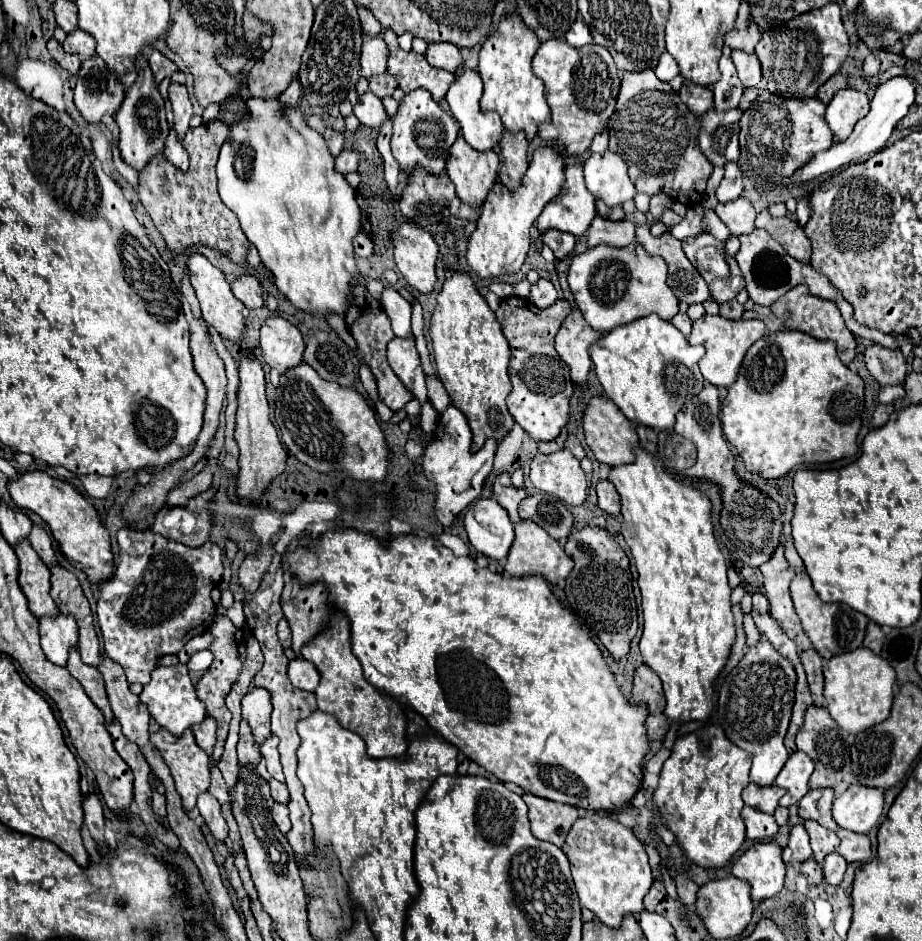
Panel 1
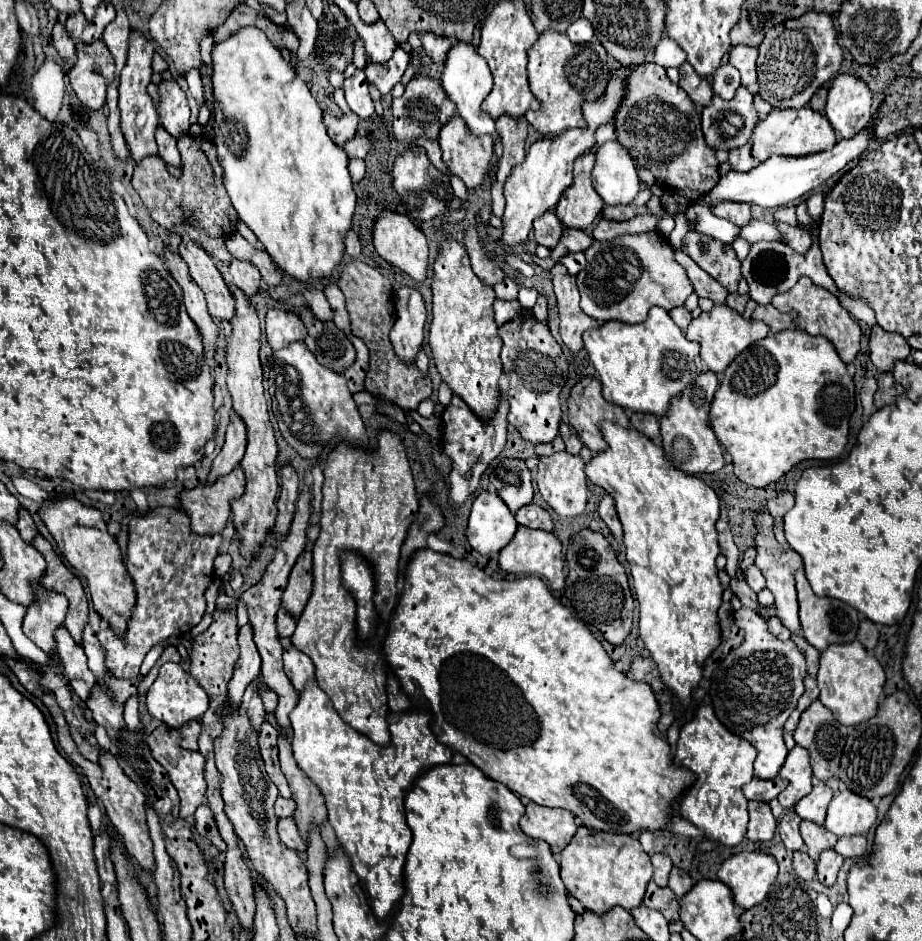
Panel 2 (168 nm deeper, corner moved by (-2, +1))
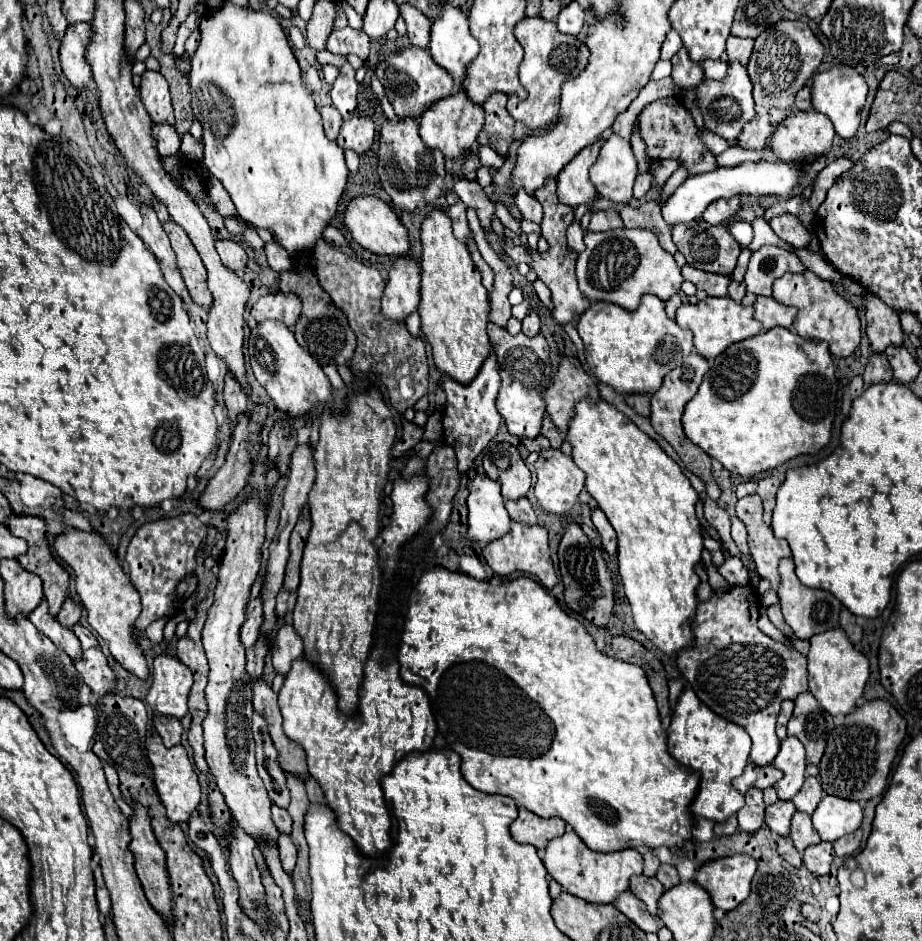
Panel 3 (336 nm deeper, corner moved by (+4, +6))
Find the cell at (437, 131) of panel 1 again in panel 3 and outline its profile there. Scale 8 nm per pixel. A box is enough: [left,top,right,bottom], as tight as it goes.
[376,46,454,120]

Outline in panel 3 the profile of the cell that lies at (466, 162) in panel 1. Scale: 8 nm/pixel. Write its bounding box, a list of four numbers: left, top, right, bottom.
[420,92,484,160]

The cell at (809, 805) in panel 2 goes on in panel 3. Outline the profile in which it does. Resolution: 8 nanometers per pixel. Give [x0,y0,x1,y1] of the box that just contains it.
[792,776,822,814]

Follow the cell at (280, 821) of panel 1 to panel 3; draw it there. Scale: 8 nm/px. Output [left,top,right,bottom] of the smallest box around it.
[278,834,296,874]

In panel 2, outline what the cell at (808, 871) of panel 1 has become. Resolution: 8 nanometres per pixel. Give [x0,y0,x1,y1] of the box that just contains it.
[792,851,816,881]

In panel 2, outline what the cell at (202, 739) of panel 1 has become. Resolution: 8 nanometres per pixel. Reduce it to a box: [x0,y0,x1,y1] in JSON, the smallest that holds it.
[178,721,202,751]

